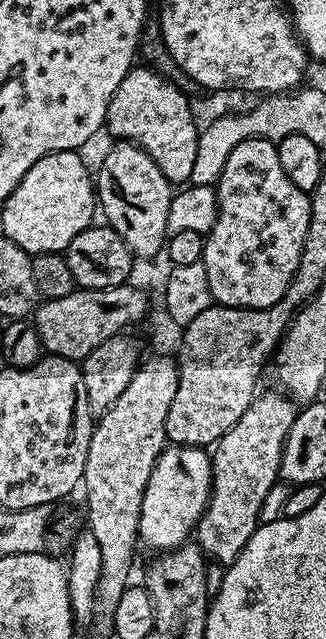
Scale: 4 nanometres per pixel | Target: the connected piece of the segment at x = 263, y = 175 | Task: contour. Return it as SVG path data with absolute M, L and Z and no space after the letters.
M247 139L226 157L220 178L214 184L218 217L204 241L203 264L213 300L222 307L269 307L279 301L292 285L292 274L298 269L306 229L310 225L309 192L298 189L282 170L276 143L270 139Z

